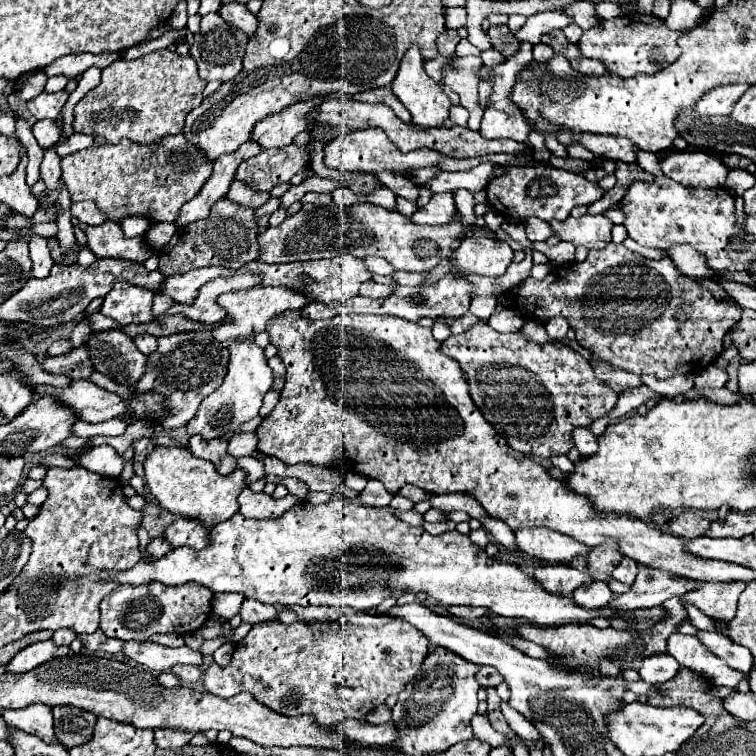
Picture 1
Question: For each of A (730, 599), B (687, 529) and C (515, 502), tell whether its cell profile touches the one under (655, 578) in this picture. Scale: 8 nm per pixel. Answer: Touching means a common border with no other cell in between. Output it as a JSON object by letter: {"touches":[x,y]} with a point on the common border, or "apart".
{"A":{"touches":[692,590]},"B":"apart","C":{"touches":[671,572]}}

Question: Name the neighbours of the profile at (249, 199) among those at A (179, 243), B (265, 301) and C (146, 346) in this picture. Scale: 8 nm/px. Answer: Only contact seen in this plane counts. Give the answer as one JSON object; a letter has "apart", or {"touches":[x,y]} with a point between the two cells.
{"A":{"touches":[239,204]},"B":"apart","C":"apart"}

